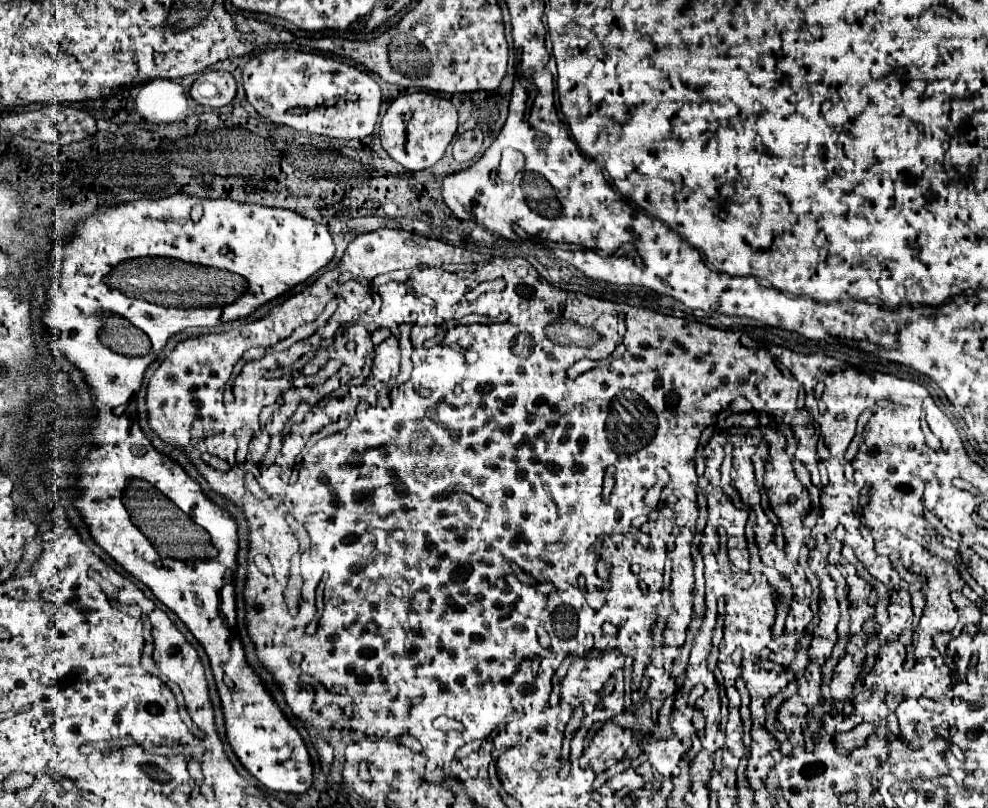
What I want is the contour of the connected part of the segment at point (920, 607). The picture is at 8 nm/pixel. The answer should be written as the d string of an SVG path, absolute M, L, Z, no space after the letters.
M922 589L911 594L911 602L914 611L914 623L917 625L923 614L924 610L924 598Z

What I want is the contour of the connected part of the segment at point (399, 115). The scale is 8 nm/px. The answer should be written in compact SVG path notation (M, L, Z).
M407 93L397 97L381 119L381 145L391 159L411 171L423 171L433 167L451 143L457 131L457 111L451 101L437 97L435 93Z

